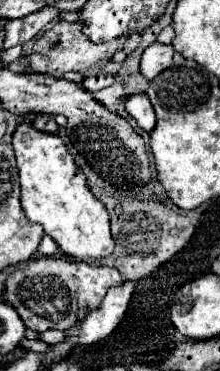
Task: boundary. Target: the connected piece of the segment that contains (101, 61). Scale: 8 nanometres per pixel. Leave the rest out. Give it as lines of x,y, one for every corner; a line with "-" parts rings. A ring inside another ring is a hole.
59,21
53,25
49,31
45,31
43,37
39,37
33,45
33,53
29,55
29,65
35,73
65,73
65,71
79,71
79,73
89,73
89,71
101,71
109,61
115,51
125,49
125,43
131,39
133,31
109,41
109,43
93,43
85,33
83,33
83,23
67,23

